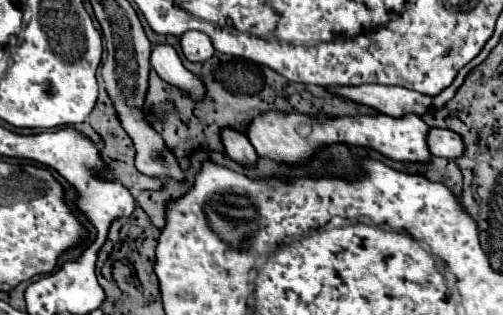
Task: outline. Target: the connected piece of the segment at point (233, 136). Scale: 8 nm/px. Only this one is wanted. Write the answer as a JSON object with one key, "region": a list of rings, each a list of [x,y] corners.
{"region":[[[226,127],[226,131],[222,131],[222,143],[232,159],[240,163],[256,163],[256,151],[244,133]]]}

